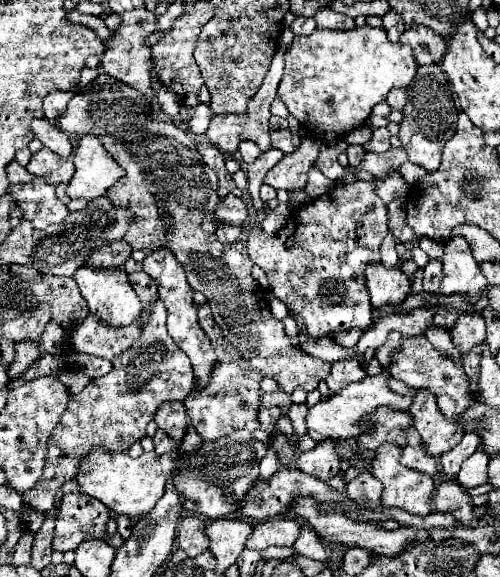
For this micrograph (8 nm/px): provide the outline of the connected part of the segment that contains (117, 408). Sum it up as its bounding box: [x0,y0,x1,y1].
[24,301,192,511]

